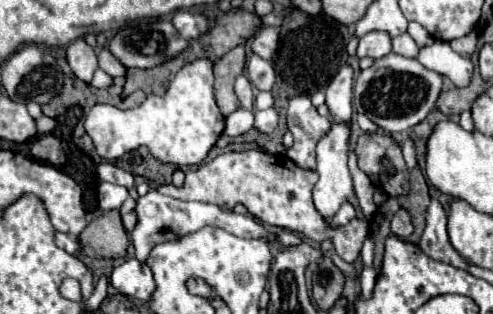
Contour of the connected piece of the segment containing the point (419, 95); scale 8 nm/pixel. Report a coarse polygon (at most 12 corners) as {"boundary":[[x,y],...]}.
{"boundary":[[389,53],[355,79],[353,109],[389,133],[435,107],[443,77]]}

